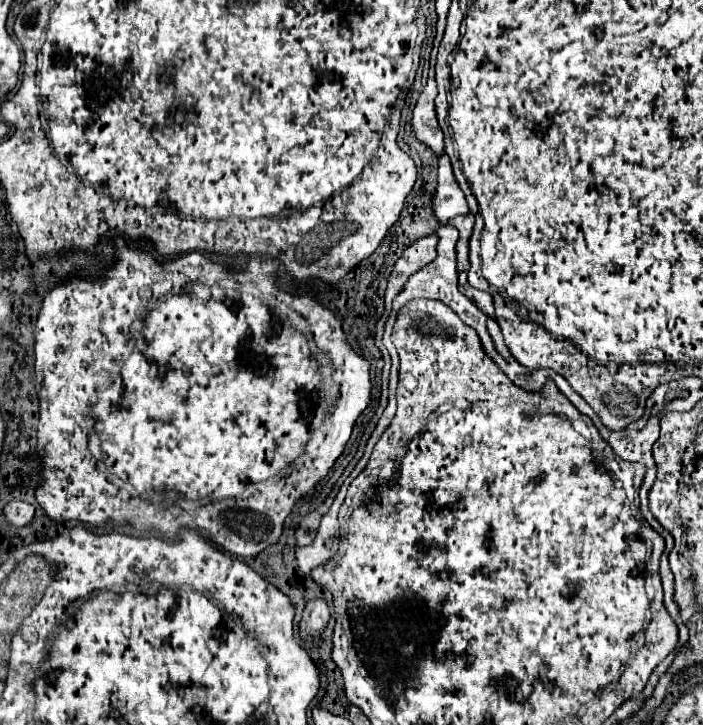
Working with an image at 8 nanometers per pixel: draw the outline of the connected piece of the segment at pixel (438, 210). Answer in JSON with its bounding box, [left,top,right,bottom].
[433,154,469,226]

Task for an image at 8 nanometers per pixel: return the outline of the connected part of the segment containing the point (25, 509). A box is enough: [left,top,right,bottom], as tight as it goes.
[3,500,35,526]

